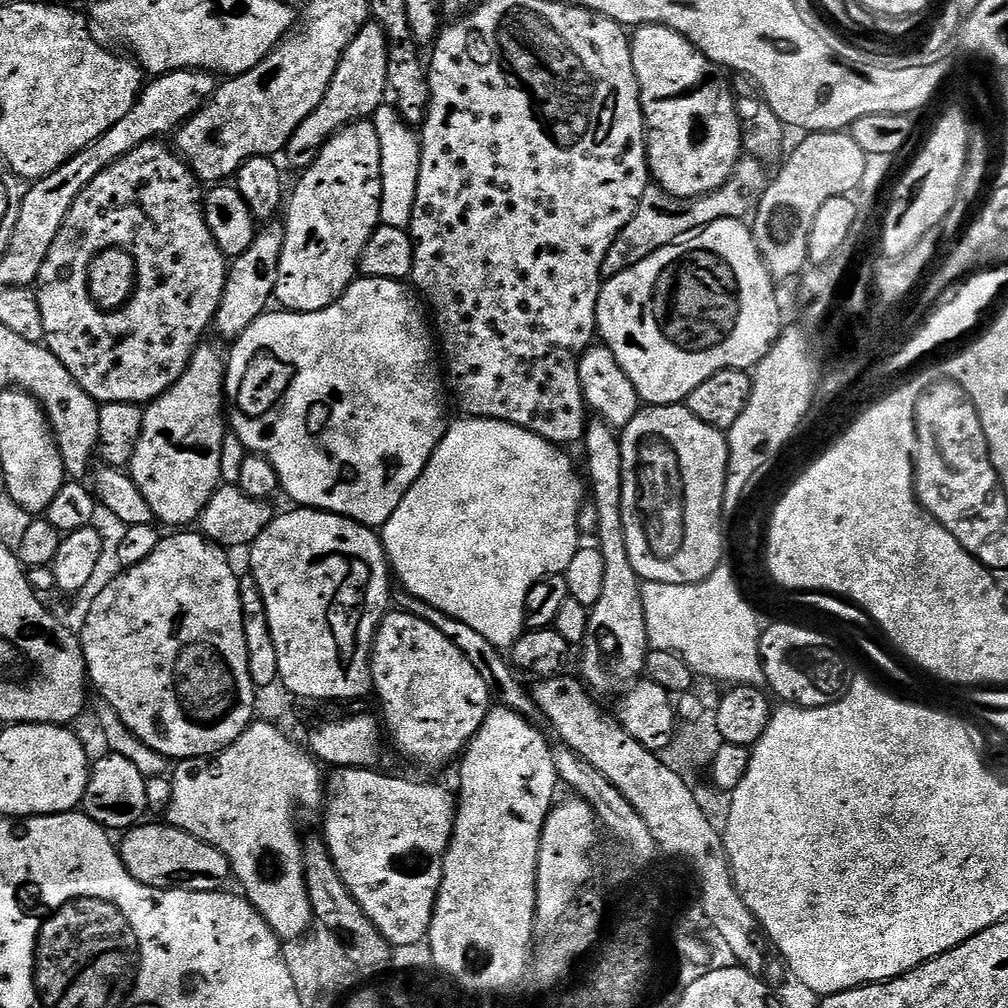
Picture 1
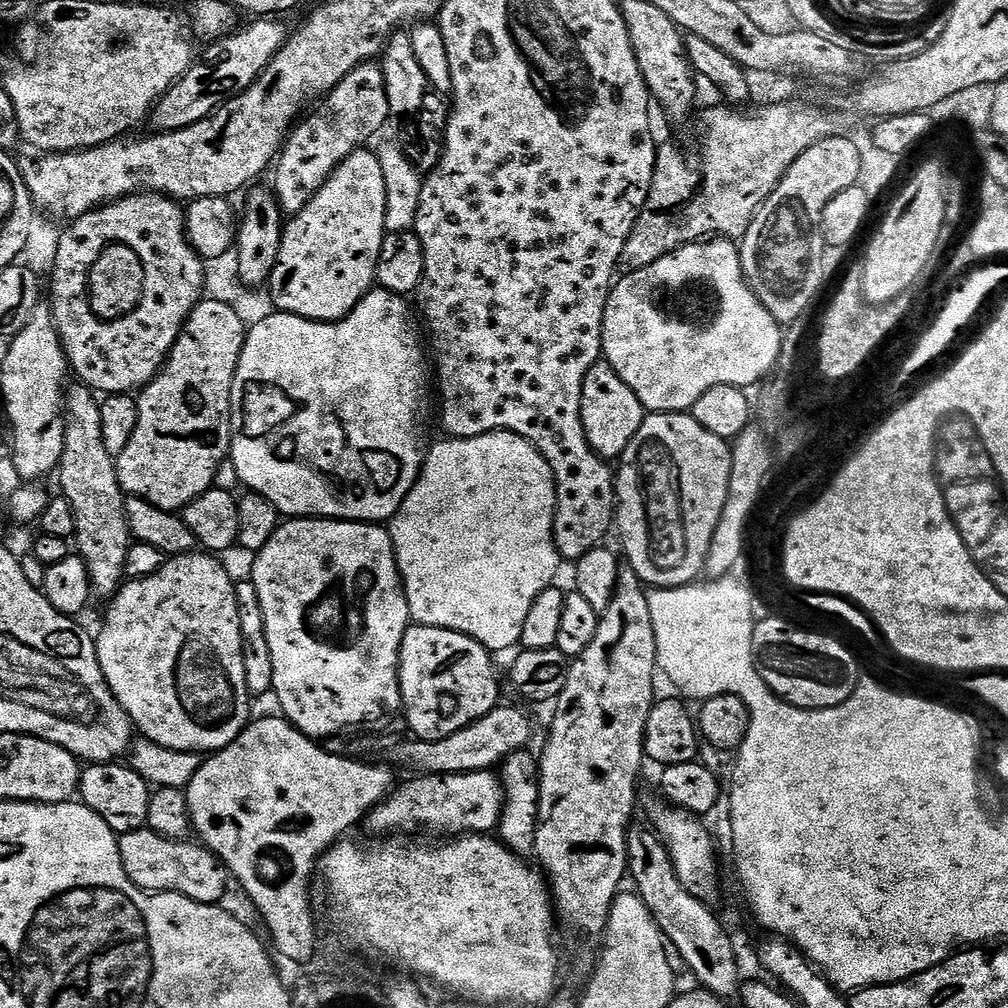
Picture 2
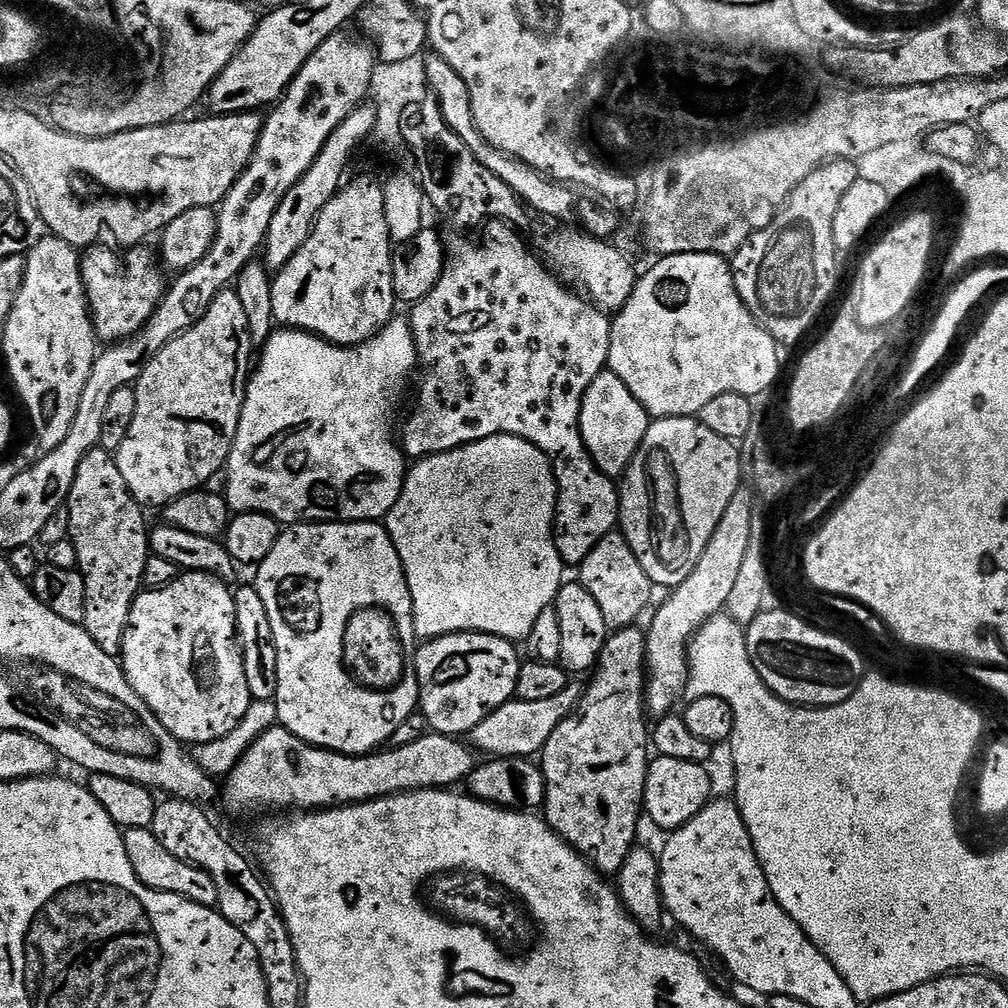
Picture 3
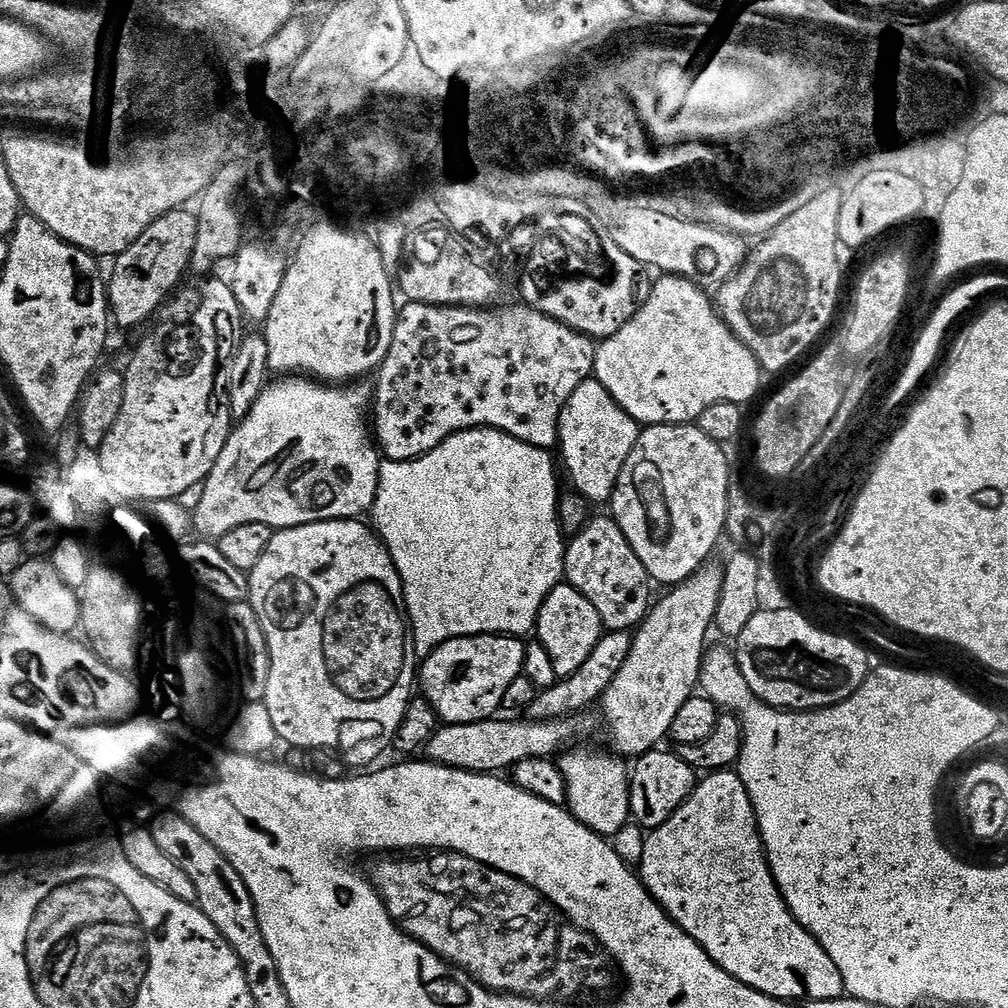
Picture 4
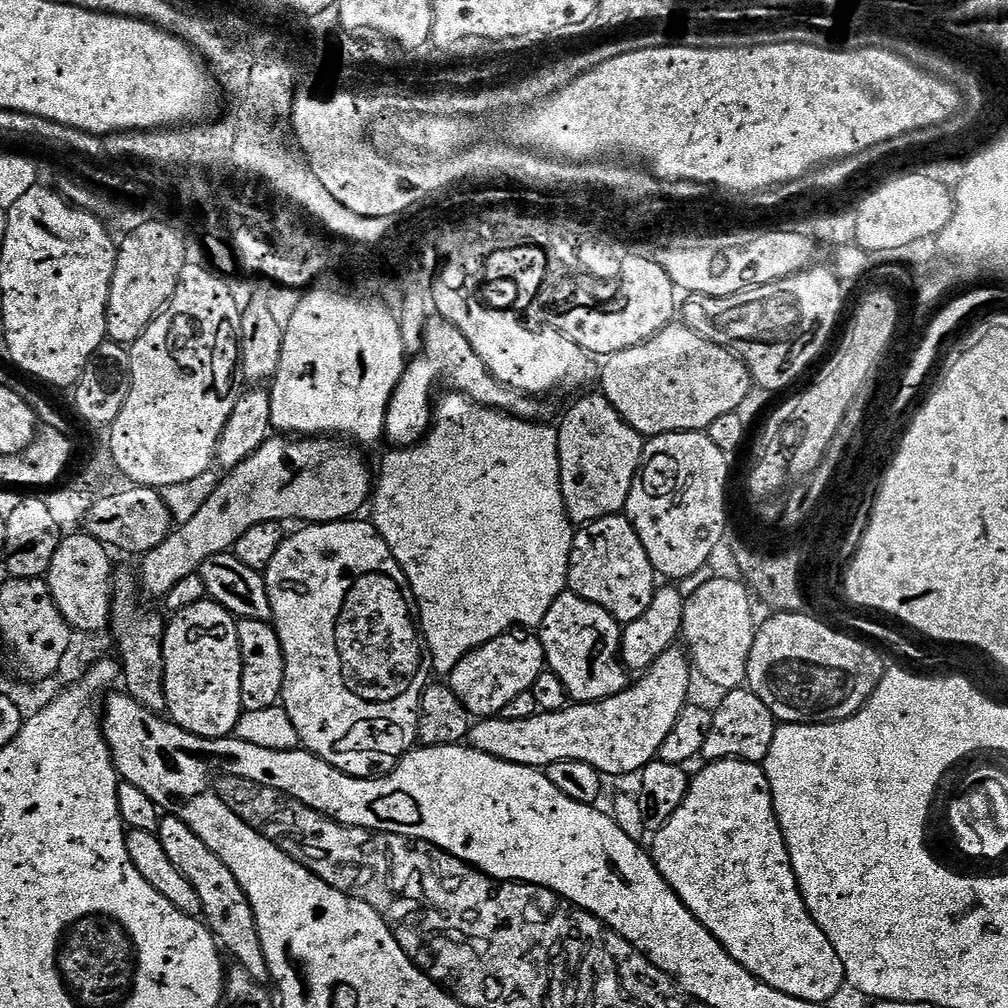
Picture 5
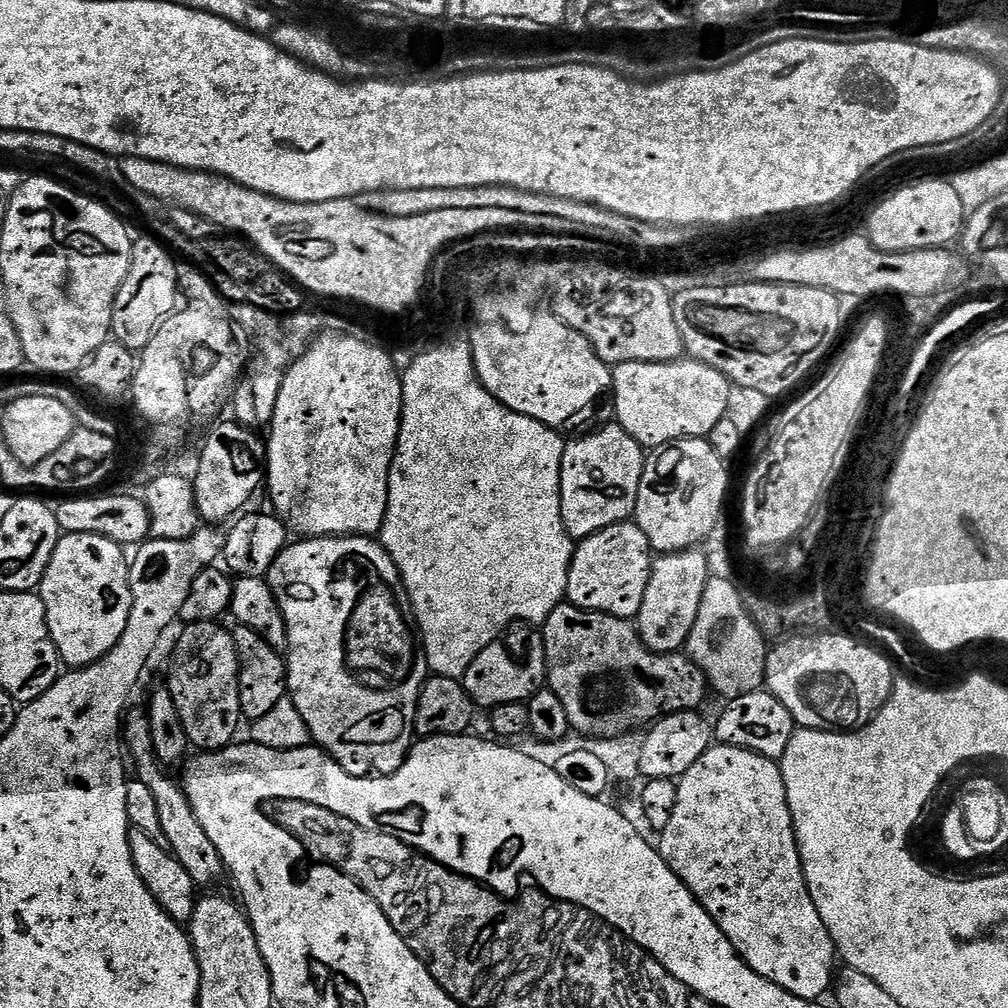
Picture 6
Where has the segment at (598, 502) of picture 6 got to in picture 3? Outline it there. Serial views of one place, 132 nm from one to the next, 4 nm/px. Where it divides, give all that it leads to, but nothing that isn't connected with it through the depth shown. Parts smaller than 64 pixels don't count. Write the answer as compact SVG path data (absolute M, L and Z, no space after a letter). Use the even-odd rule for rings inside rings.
M611 370L600 372L598 378L590 382L580 403L580 433L590 458L602 474L623 477L638 446L642 446L642 438L646 438L649 423L650 414L642 402L630 394L626 382L622 382Z

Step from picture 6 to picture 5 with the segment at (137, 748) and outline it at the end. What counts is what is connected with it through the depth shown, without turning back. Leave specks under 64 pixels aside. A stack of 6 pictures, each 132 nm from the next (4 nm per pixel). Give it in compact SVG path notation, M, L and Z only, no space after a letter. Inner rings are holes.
M165 815L160 822L160 828L155 833L162 842L162 850L166 850L166 855L170 857L170 862L174 862L174 867L179 870L190 886L194 886L194 891L198 894L198 899L202 902L202 919L207 924L212 935L216 937L221 949L233 956L235 963L250 978L261 982L269 979L268 963L266 954L262 954L262 938L258 938L258 926L254 922L254 910L242 890L238 886L238 878L230 874L230 866L186 826L177 816Z

